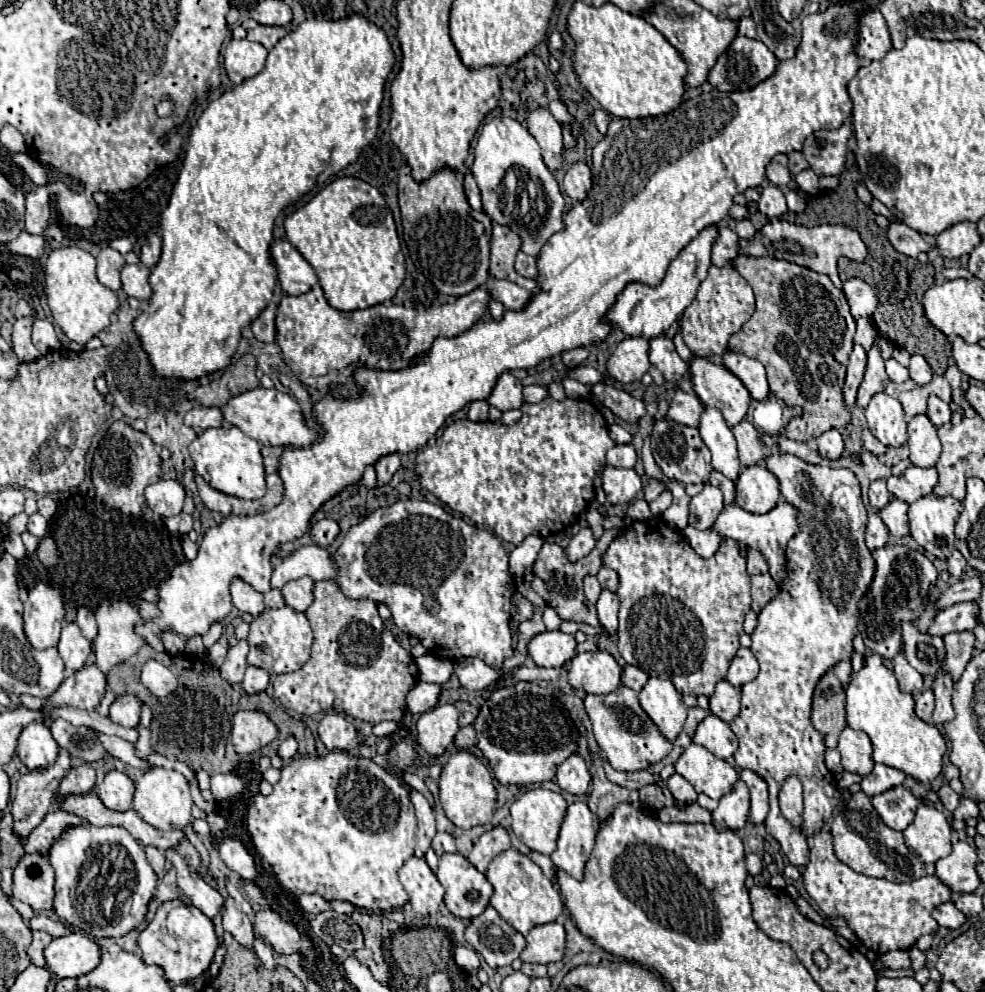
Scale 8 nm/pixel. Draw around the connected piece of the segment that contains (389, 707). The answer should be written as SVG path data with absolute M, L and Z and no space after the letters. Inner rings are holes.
M322 580L316 582L314 602L306 610L314 630L310 660L296 672L274 678L274 698L298 714L318 714L336 708L352 718L378 724L382 720L398 722L406 714L406 694L418 682L418 666L386 630L372 600L350 600L340 588Z

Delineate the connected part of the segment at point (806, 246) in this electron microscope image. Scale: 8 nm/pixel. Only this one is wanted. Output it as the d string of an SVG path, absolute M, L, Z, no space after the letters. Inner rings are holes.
M774 220L764 226L764 232L756 232L754 238L750 238L750 240L740 238L738 254L746 254L746 256L754 256L754 258L774 256L778 260L788 260L798 266L804 266L814 272L822 272L822 274L830 276L834 286L842 288L842 280L838 278L838 264L836 264L838 258L846 256L850 260L864 260L868 250L866 250L866 244L862 242L860 234L842 224L836 224L836 226L822 224L816 228L806 228L806 226L790 224L786 220Z

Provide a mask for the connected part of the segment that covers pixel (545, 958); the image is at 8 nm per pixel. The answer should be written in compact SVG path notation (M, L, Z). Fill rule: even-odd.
M548 922L542 926L534 926L526 934L526 948L522 950L520 960L536 964L550 964L562 960L564 942L566 942L566 932L562 924Z

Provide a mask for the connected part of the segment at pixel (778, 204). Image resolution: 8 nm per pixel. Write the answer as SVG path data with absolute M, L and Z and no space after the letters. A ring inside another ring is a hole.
M766 186L760 194L760 200L758 200L758 208L762 214L766 214L768 218L774 218L774 216L782 216L788 212L788 206L786 206L786 200L784 200L784 194L778 186Z

